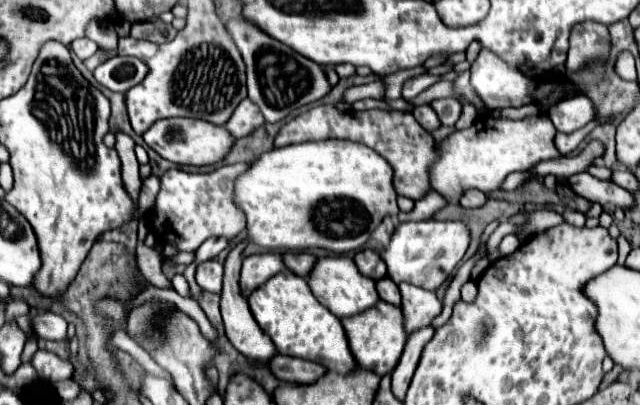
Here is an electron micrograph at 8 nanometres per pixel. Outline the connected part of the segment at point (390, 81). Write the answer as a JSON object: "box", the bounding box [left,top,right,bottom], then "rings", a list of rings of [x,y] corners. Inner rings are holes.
{"box":[382,66,427,100],"rings":[[[422,66],[416,68],[401,70],[396,73],[382,78],[386,82],[386,100],[398,100],[400,98],[400,90],[402,90],[402,84],[407,80],[427,73],[427,69]]]}

